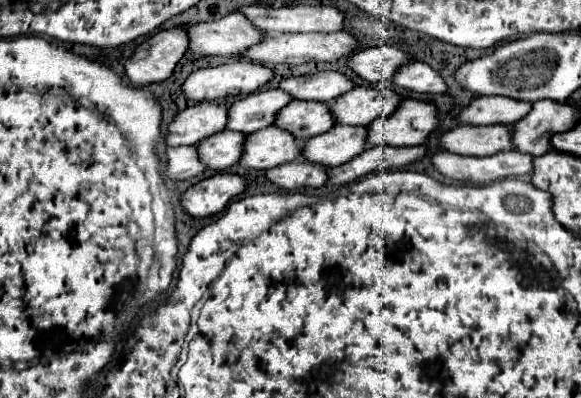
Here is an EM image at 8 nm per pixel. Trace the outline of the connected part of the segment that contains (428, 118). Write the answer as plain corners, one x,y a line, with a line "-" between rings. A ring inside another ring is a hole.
405,99
399,103
395,113
389,117
379,117
367,125
369,145
421,145
433,129
437,129
439,117
433,103
423,103
417,99

